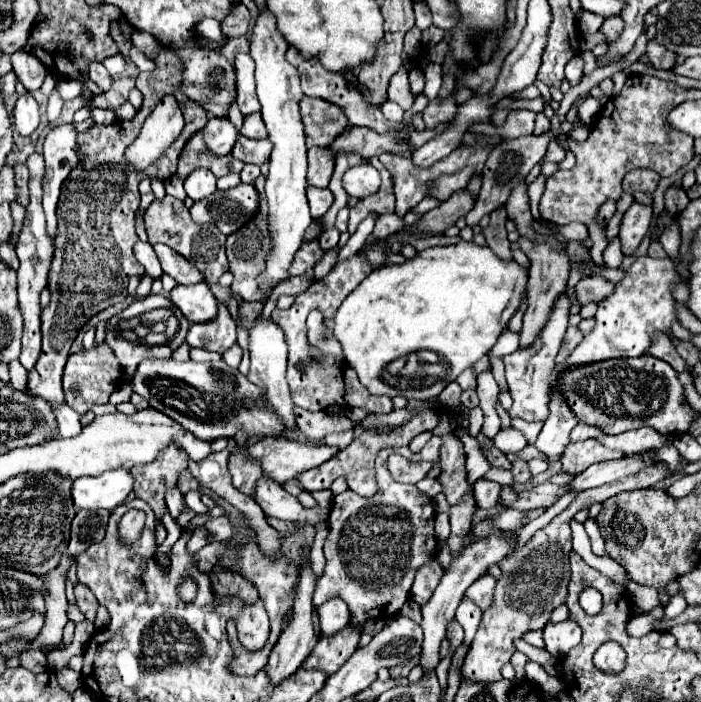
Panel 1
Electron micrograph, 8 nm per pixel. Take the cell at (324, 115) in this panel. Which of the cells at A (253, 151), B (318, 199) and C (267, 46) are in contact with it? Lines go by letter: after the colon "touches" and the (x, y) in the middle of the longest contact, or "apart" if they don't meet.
A: apart
B: apart
C: touches (302, 122)

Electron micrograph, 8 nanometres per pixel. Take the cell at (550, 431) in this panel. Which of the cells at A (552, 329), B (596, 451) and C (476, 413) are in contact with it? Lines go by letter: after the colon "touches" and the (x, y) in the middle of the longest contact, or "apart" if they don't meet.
A: touches (548, 408)
B: touches (563, 451)
C: apart

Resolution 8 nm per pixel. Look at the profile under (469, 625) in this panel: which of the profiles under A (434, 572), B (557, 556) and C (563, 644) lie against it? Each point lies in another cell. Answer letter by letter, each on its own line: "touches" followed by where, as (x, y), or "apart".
A: apart
B: touches (476, 628)
C: apart

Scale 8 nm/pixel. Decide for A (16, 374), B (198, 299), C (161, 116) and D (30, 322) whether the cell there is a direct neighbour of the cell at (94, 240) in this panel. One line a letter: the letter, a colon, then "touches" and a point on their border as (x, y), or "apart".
A: touches (27, 381)
B: apart
C: touches (133, 169)
D: touches (41, 340)

